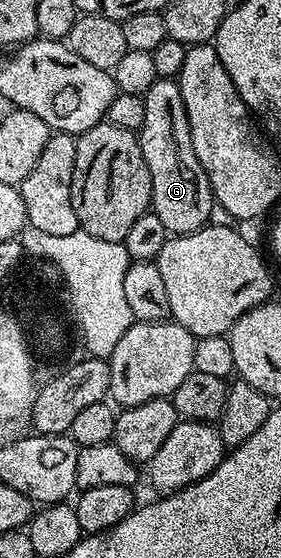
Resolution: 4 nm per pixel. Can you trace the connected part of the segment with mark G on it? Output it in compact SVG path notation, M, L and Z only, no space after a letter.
M159 77L144 96L144 121L137 131L144 165L150 174L150 205L160 225L171 235L191 235L211 222L210 210L215 210L214 193L204 181L198 158L192 149L190 126L177 82Z

